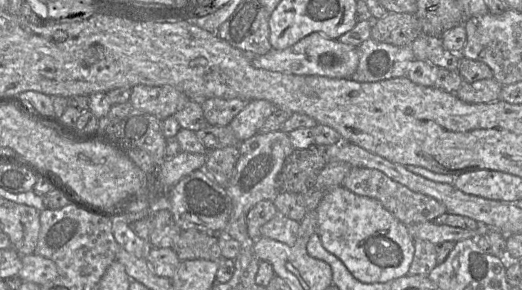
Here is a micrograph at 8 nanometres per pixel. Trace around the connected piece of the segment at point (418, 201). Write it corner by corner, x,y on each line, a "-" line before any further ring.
352,168
345,176
342,186
357,195
379,201
385,209
407,227
414,224
432,222
447,212
446,207
441,202
430,196
410,190
376,169

